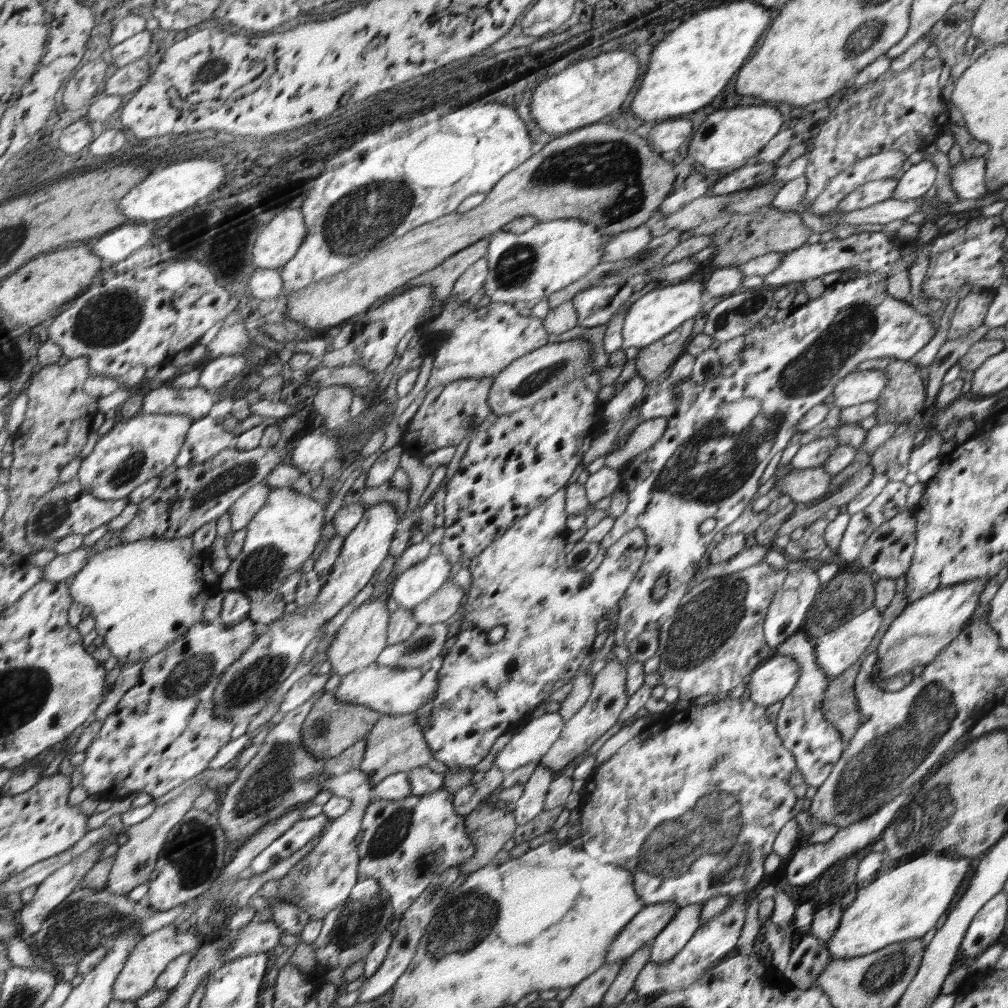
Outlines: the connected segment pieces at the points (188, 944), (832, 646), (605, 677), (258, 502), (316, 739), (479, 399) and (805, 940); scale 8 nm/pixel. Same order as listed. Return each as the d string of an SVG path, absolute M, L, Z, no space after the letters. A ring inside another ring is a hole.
M170 925L161 931L145 936L137 944L136 951L130 955L125 970L118 977L114 987L115 1000L140 1001L143 996L157 988L158 979L161 978L170 963L173 963L180 955L185 955L187 952L198 952L198 949L207 940L196 937L194 933L190 934L190 931L180 932L176 925Z
M872 606L838 628L813 639L818 665L830 677L842 674L862 656L881 622L881 609Z
M618 658L607 662L607 665L593 678L593 687L586 704L566 722L561 737L538 764L550 768L552 774L560 774L562 769L571 762L574 763L574 759L589 749L604 732L608 732L616 724L620 712L624 710L630 697L626 691L627 676L627 664L620 662Z
M262 482L243 492L242 498L239 498L229 510L233 520L233 534L245 528L248 521L265 506L270 491L269 485Z
M332 693L323 694L313 704L308 720L301 728L302 745L306 752L312 753L318 760L336 759L349 750L358 740L369 735L381 721L381 712L355 702L341 702Z
M497 376L461 379L454 383L440 384L440 387L429 391L418 412L403 430L400 441L404 444L404 452L421 459L438 448L458 446L460 438L466 436L466 430L480 426L492 409L488 408L488 390L492 380L496 381Z
M810 934L804 936L796 948L792 949L787 967L783 971L796 988L808 990L829 960L831 956L825 942Z

